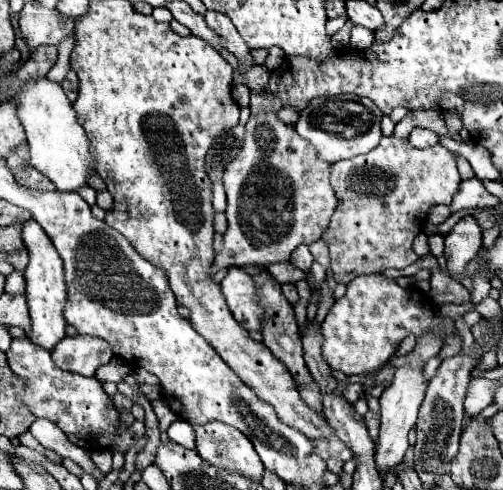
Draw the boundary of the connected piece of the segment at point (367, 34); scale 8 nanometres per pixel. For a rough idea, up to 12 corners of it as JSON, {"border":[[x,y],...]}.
{"border":[[352,28],[350,48],[366,50],[374,42],[368,28]]}

